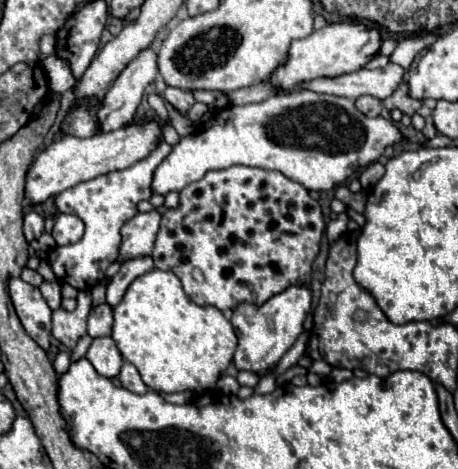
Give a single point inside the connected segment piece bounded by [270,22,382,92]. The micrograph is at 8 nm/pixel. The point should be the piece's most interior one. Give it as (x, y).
(342, 47)

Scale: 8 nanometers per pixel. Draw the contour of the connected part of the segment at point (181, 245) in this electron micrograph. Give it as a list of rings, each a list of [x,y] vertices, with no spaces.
[[[232,166],[208,172],[202,180],[188,184],[180,192],[180,206],[162,214],[152,260],[158,270],[176,274],[184,292],[196,304],[216,306],[224,314],[230,314],[242,302],[262,304],[292,284],[308,284],[322,232],[324,218],[320,204],[310,198],[302,184],[288,180],[276,170]]]

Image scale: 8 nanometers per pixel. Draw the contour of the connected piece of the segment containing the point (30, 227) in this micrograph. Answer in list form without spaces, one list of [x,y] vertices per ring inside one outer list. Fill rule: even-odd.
[[[30,210],[30,212],[24,216],[24,236],[26,236],[26,240],[32,242],[32,240],[40,238],[42,232],[44,232],[44,218],[42,218],[38,212]]]

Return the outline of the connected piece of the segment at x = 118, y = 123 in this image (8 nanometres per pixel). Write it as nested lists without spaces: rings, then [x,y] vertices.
[[[152,46],[138,52],[120,72],[104,96],[104,108],[98,112],[102,132],[122,128],[132,122],[144,90],[158,74],[158,54]]]

